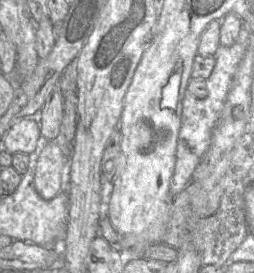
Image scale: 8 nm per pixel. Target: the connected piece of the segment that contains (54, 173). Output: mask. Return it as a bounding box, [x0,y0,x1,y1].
[34,141,69,200]

